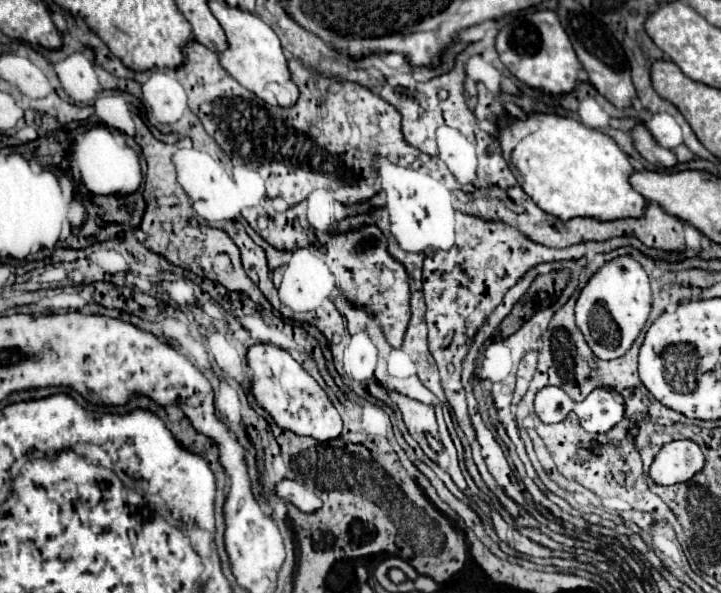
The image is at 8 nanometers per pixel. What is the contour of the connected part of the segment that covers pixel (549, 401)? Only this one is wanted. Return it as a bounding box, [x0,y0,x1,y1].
[535,386,573,424]

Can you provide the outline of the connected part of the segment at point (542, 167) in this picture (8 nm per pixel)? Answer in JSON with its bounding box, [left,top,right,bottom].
[497,114,647,220]

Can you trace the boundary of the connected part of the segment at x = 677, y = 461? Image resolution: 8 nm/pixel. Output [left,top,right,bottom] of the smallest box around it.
[649,440,705,486]

